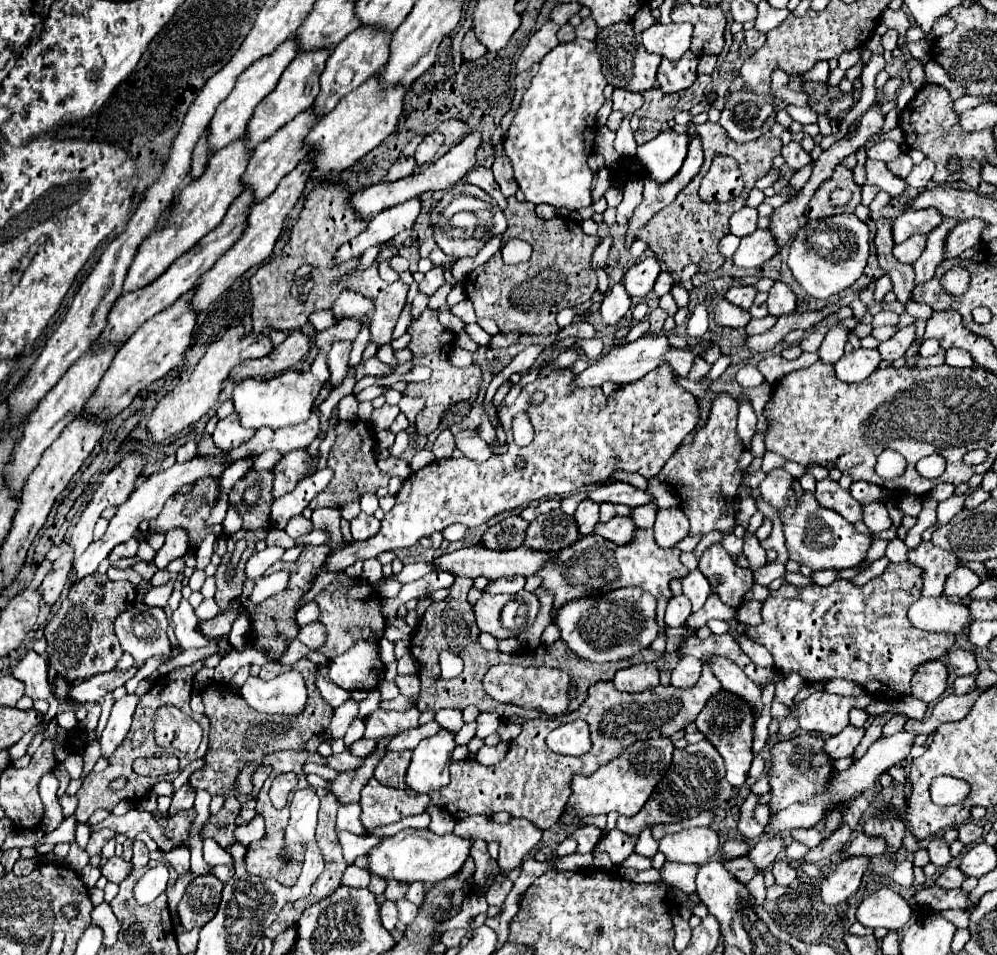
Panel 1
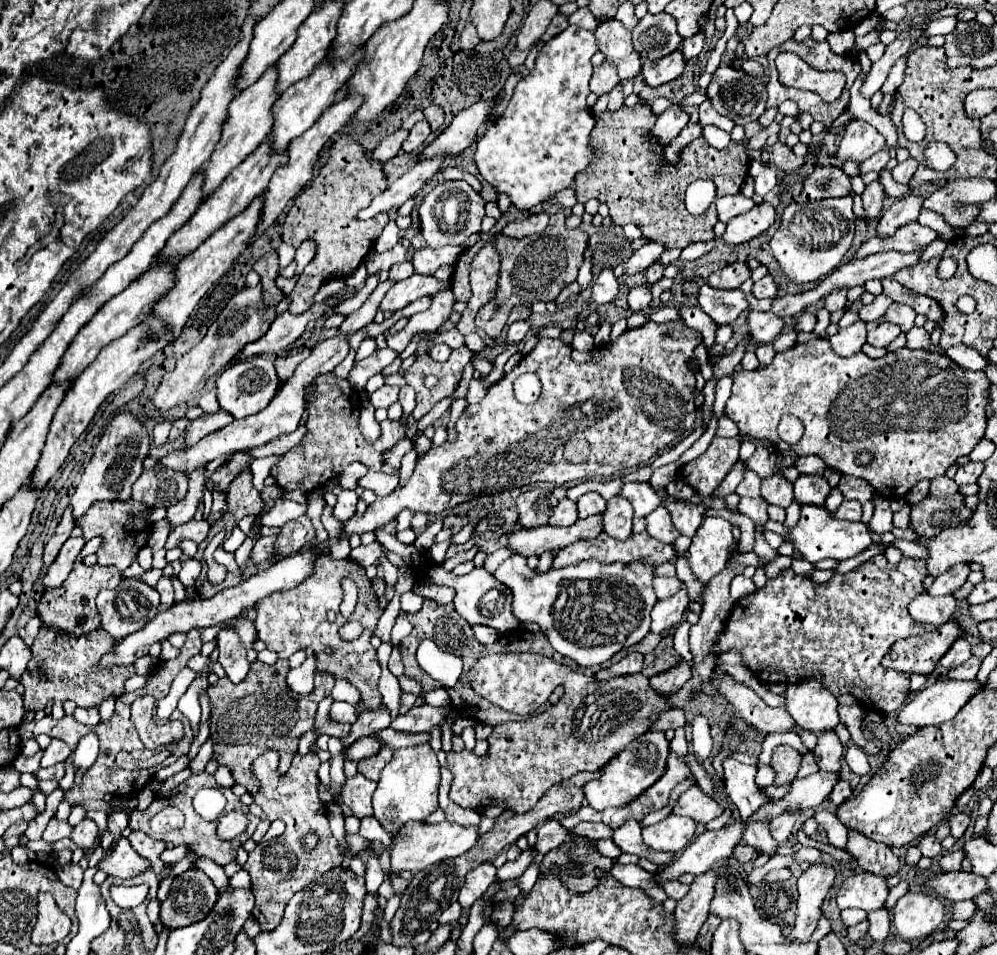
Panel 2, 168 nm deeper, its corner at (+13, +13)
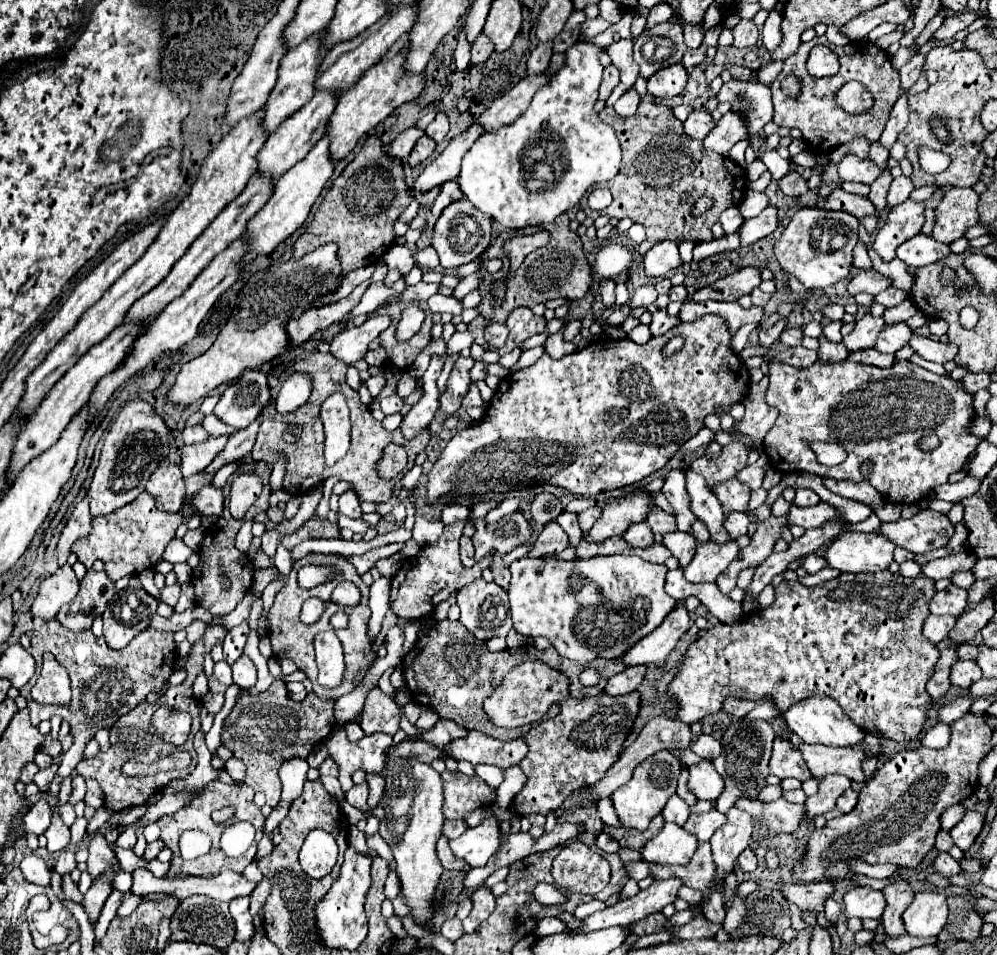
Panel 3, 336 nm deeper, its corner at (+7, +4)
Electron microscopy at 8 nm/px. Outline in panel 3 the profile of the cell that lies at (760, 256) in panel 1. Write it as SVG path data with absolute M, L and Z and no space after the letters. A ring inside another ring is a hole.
M769 205L765 211L761 211L757 217L753 219L745 219L743 227L739 227L739 235L741 235L741 245L753 245L755 241L771 235L777 229L777 209L773 205Z

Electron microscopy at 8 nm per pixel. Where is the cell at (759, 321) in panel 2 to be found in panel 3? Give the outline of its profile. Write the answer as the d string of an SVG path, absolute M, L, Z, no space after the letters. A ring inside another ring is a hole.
M801 327L785 329L779 337L781 345L785 345L785 347L797 347L797 345L801 345L801 339L803 339L803 329Z

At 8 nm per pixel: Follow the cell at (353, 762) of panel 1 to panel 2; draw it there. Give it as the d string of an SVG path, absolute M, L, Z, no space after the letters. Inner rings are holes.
M367 736L367 738L359 738L353 746L349 746L349 750L345 750L345 756L347 758L353 758L353 760L363 760L363 758L371 758L375 754L379 754L383 742L379 738L373 738L373 736Z

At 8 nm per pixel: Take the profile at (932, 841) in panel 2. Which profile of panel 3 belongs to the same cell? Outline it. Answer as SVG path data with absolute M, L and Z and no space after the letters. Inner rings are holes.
M939 853L939 855L933 859L933 867L935 867L941 875L945 875L945 877L955 875L955 873L961 873L959 863L957 863L949 853Z

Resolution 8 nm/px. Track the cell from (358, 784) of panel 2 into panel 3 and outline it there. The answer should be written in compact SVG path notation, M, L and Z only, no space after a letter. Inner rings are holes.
M367 783L353 785L353 787L345 793L345 801L347 801L347 803L351 803L353 807L361 809L363 813L369 813L371 809L367 807L367 795L369 795L369 787L367 787Z

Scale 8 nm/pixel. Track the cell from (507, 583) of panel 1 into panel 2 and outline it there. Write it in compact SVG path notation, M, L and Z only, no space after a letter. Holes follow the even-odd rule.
M513 554L497 566L495 576L513 594L515 618L539 624L551 646L579 666L599 666L619 650L641 642L649 632L651 610L657 602L653 590L655 566L641 560L629 564L585 560L541 574L527 566L525 556Z

